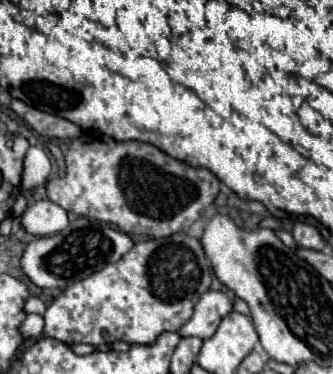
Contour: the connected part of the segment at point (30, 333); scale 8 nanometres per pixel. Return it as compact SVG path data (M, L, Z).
M27 315L23 319L23 323L19 325L19 333L25 337L25 339L39 339L41 333L43 333L43 317L41 315Z

